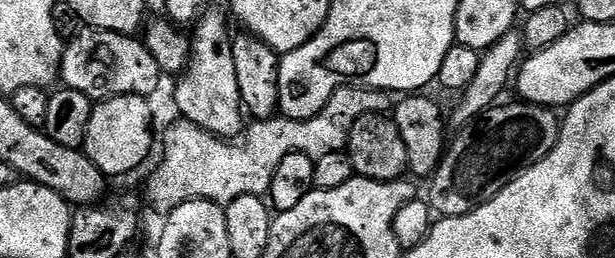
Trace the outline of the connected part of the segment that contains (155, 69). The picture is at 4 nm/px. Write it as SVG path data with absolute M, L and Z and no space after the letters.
M81 30L81 33L65 44L65 53L61 56L60 83L66 88L79 90L79 94L87 94L90 100L100 102L116 96L152 97L152 92L161 84L163 73L155 58L145 49L140 39L114 32L98 32L96 30Z

